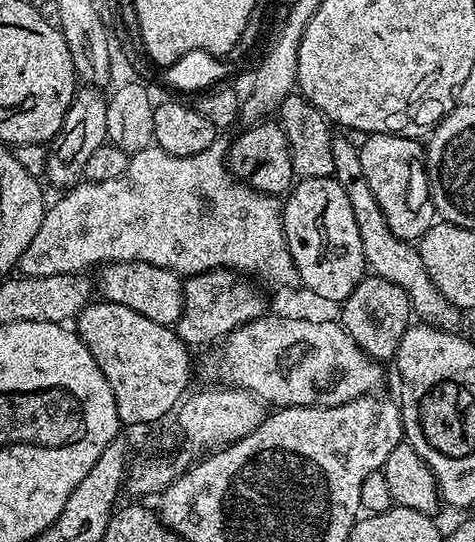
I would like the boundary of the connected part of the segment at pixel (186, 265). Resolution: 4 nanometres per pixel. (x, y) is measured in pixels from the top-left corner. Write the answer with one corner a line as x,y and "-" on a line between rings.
225,140
214,141
212,147
191,157
168,155
168,151
157,147
145,149
131,156
120,179
108,179
108,183
95,185
79,183
59,197
62,198
55,205
53,202
42,216
36,239
32,239
24,255
20,255
16,269
21,276
82,273
85,265
143,261
179,275
233,269
239,275
257,279
263,286
290,287
298,281
298,272
284,235
279,198
258,193
235,178
228,168
228,145

